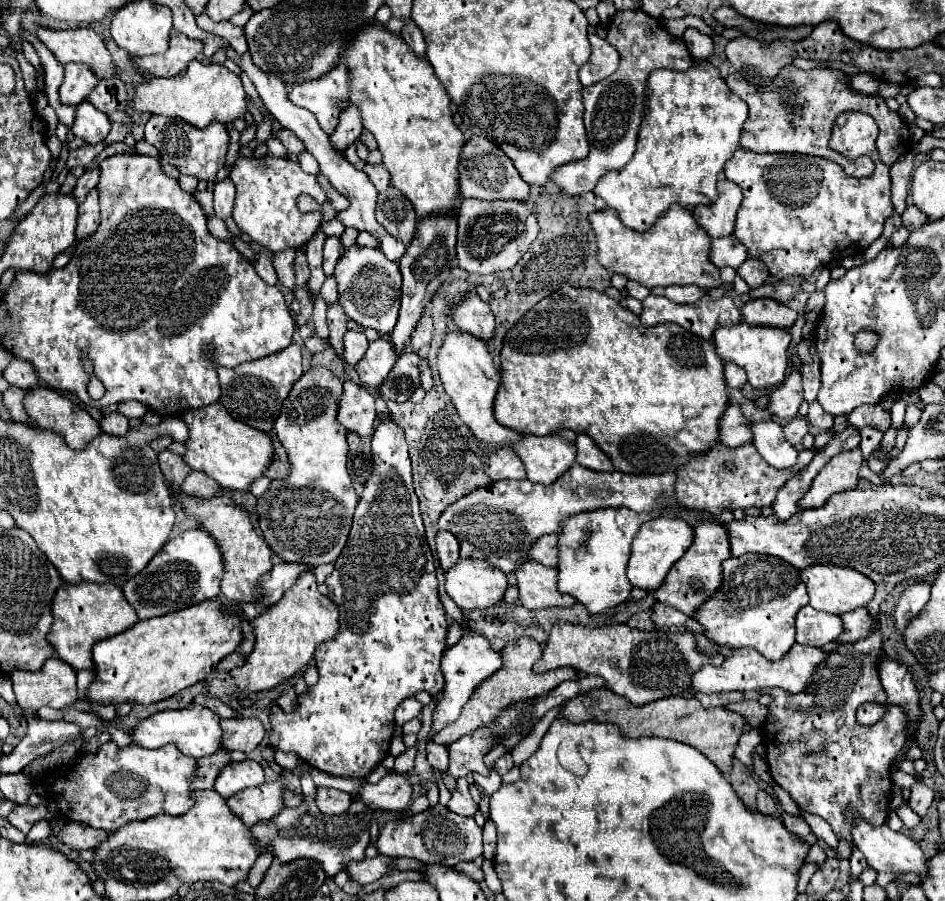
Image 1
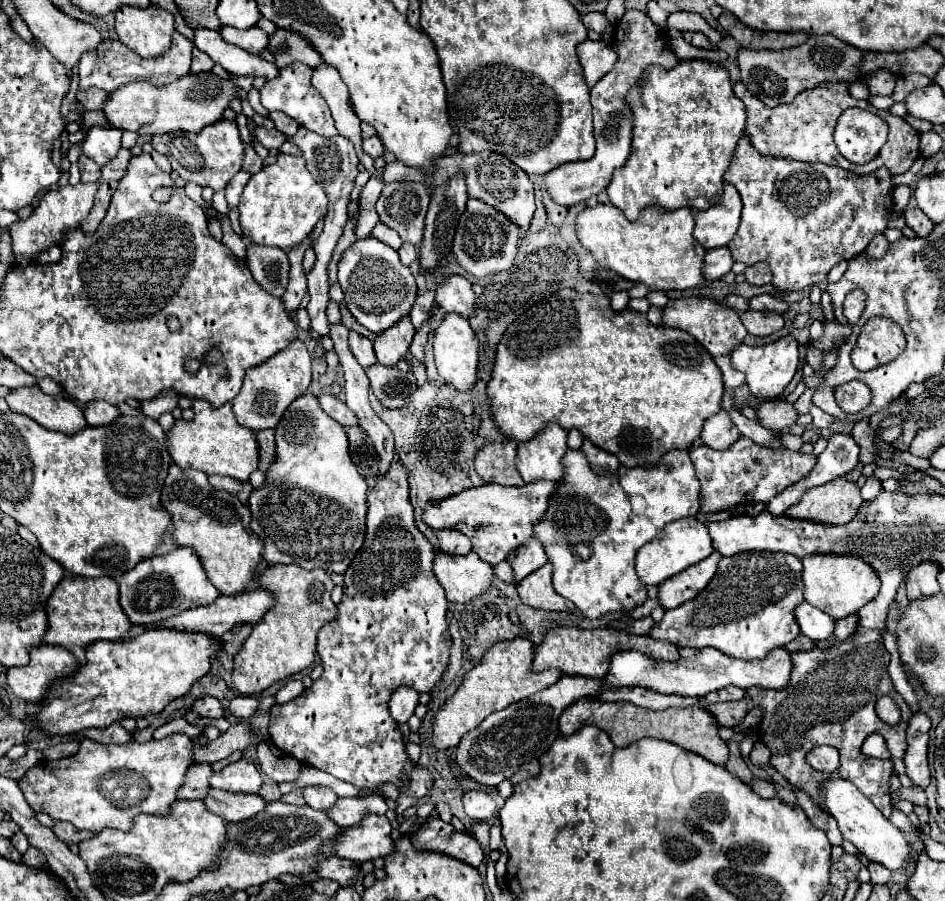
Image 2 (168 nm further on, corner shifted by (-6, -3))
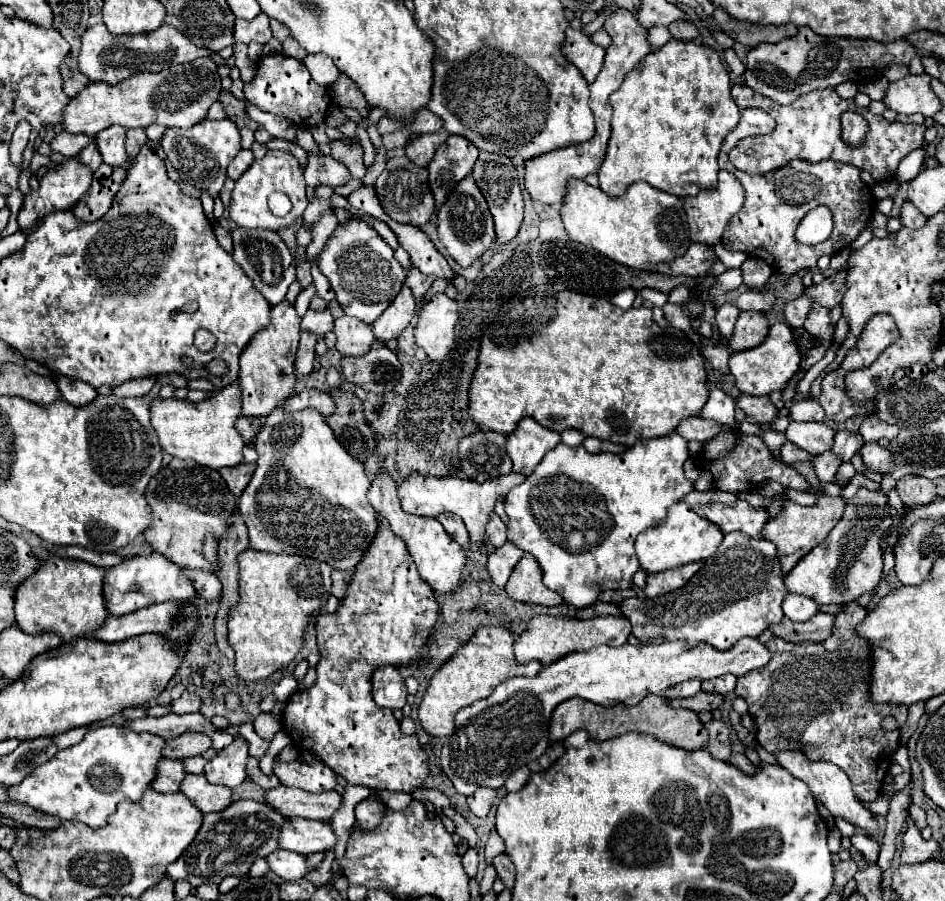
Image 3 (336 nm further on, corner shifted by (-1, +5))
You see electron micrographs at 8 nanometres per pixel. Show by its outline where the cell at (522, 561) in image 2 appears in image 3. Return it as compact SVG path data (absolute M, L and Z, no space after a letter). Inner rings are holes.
M505 543L495 553L489 555L487 569L493 577L493 583L497 583L497 587L503 587L507 583L509 575L513 573L513 569L521 561L521 557L523 557L523 551L515 543Z

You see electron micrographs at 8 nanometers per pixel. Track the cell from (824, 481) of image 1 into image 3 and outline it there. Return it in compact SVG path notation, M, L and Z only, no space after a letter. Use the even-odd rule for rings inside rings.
M817 493L815 497L817 503L811 507L803 507L791 499L785 499L781 513L769 519L765 527L765 535L769 535L769 541L777 543L777 551L781 551L781 565L785 567L785 573L789 573L803 555L807 555L817 543L821 543L829 535L831 527L841 519L843 509L847 505L847 499L841 495L831 497L825 493Z

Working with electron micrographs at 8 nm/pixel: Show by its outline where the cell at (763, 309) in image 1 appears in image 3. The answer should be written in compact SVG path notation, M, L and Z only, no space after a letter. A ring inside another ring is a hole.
M741 311L735 333L729 339L729 347L733 351L743 351L759 345L769 331L769 321L763 313L759 311Z

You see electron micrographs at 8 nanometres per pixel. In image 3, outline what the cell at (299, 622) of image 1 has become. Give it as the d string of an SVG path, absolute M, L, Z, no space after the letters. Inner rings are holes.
M243 551L239 557L239 595L241 601L229 613L229 645L235 651L235 673L245 681L267 679L271 673L287 667L295 655L301 651L307 625L315 611L319 611L329 597L331 589L331 567L317 559L301 557L301 555L275 555L275 553L259 553L259 551Z

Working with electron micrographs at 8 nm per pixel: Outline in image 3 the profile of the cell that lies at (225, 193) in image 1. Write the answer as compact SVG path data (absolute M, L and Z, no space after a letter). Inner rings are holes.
M241 149L239 151L239 155L229 163L229 167L227 167L227 177L229 179L233 179L233 181L237 181L247 169L249 169L249 165L253 163L253 153L251 153L251 149Z

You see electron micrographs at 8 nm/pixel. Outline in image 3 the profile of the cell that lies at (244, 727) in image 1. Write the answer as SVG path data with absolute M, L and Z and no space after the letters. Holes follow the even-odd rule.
M187 733L187 735L181 735L177 739L169 739L163 757L187 759L187 757L195 757L195 755L207 751L211 745L213 745L213 741L209 739L209 735L205 735L205 733Z

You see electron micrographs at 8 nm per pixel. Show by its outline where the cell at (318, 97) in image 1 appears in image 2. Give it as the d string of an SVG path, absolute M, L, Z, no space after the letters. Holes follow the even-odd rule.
M292 63L288 67L282 67L278 69L278 75L276 79L268 81L262 89L260 89L260 95L262 95L262 105L266 111L282 111L286 113L288 117L292 117L294 121L298 121L298 125L318 133L322 137L332 137L336 135L338 131L334 129L334 119L330 115L330 109L326 107L326 101L322 99L322 95L318 95L318 91L314 91L312 83L310 83L310 77L312 77L312 69L306 67L304 63Z

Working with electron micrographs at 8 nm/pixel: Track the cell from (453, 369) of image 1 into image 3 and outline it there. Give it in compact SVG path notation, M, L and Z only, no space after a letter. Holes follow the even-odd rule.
M445 293L431 297L431 301L419 309L415 341L429 355L431 361L447 359L457 347L455 343L457 319L459 319L457 303Z

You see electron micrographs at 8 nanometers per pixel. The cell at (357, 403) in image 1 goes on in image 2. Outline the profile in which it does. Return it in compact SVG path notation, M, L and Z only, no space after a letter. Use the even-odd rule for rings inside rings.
M320 395L320 397L318 397L318 403L320 403L320 407L322 407L334 421L338 421L342 427L358 425L358 417L354 415L354 411L348 409L348 405L346 405L342 399L338 399L338 397L334 397L334 395Z

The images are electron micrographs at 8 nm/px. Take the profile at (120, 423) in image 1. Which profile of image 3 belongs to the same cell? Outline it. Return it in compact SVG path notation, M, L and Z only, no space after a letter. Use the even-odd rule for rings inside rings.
M59 377L57 379L57 387L63 395L63 399L75 407L85 407L87 403L91 403L97 397L97 389L91 387L89 383L77 381L77 379L65 379Z

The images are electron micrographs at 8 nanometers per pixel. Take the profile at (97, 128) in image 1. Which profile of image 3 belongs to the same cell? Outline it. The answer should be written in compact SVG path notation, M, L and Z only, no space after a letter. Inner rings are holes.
M111 125L111 127L107 127L105 131L99 131L93 137L93 143L97 145L97 149L103 157L103 163L107 163L107 165L125 165L125 149L123 149L125 131L127 131L125 127Z

